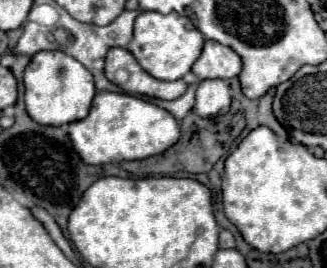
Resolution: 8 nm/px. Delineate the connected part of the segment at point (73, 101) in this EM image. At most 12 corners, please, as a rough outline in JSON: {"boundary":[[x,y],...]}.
{"boundary":[[65,52],[25,68],[25,108],[41,126],[89,114],[93,74]]}

